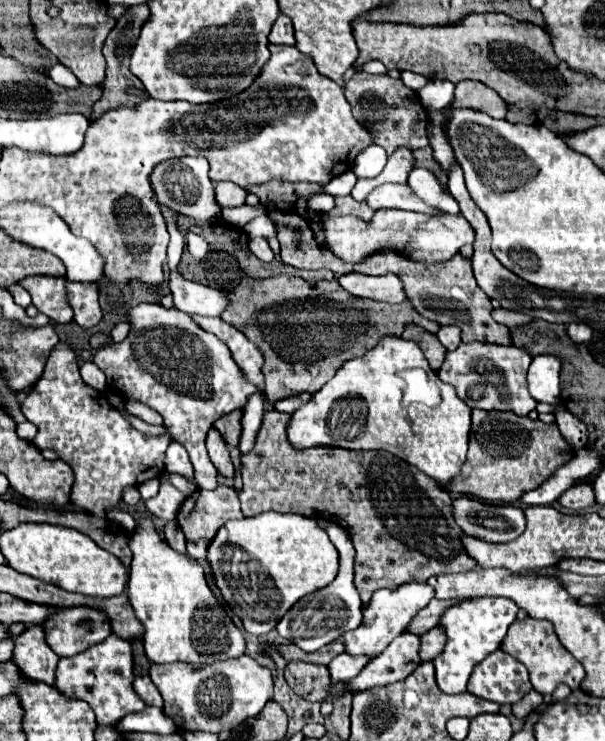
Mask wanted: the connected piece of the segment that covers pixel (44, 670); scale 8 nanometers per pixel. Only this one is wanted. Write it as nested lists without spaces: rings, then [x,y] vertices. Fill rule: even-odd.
[[[30,625],[22,635],[14,639],[12,659],[32,681],[54,685],[54,673],[60,657],[48,647],[42,625]]]

